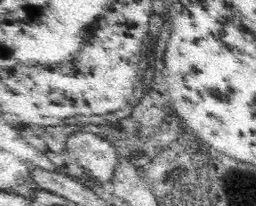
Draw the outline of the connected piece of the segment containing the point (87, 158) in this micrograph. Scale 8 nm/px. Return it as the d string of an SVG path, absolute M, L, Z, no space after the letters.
M89 132L69 135L66 147L71 158L88 173L98 185L111 182L119 164L117 151L109 141Z

